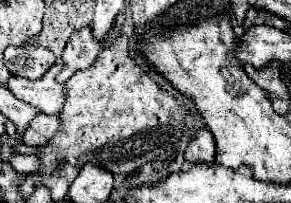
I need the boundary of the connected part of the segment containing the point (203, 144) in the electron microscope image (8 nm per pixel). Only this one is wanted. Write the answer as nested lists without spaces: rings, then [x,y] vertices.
[[[201,128],[197,132],[197,136],[191,140],[191,144],[187,146],[185,160],[191,166],[195,166],[195,164],[207,164],[207,162],[215,160],[215,152],[217,152],[217,146],[215,146],[213,134],[209,130]]]

